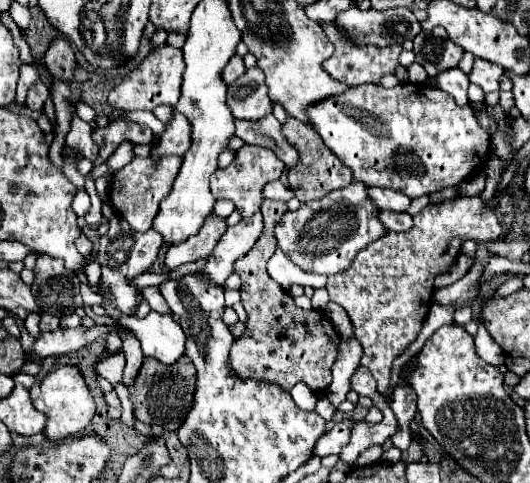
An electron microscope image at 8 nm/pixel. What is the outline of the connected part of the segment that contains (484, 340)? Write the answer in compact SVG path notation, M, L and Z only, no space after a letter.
M483 325L479 326L474 336L474 344L479 357L488 364L499 367L505 361L505 354Z

